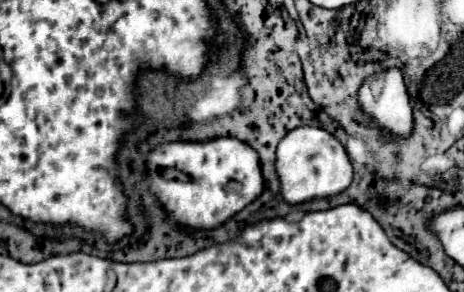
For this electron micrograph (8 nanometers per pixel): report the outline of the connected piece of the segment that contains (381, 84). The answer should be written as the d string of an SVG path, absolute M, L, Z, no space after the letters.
M388 69L368 77L358 91L358 101L364 113L372 115L382 129L390 129L400 137L410 135L412 107L398 69Z

